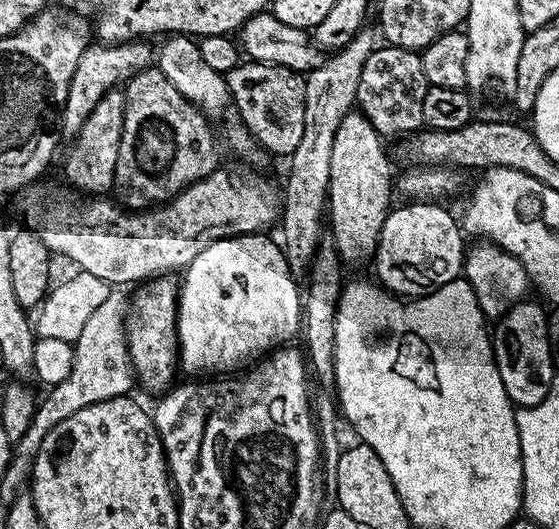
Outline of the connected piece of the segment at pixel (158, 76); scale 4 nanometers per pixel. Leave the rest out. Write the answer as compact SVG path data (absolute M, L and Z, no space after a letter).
M146 68L134 74L123 90L125 96L125 119L123 120L123 140L119 140L119 164L115 164L115 194L120 205L136 212L168 202L179 192L183 192L193 182L207 177L218 169L217 138L209 127L210 119L202 114L156 68Z

